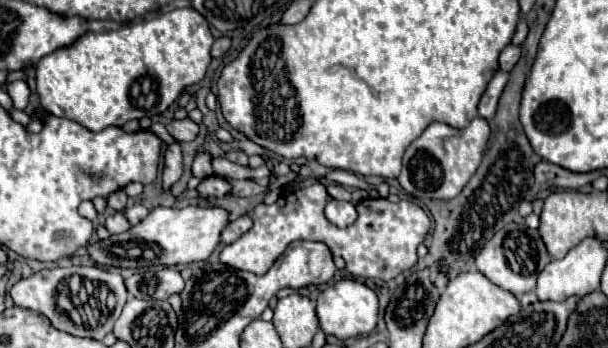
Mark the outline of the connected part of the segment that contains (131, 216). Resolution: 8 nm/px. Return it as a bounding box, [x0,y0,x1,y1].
[125,203,149,225]

